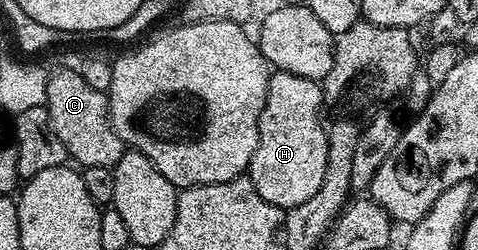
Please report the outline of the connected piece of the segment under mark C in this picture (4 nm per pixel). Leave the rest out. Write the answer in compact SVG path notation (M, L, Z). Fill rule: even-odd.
M77 70L53 71L48 77L47 96L44 103L49 112L50 123L60 142L64 144L67 155L80 164L81 167L108 167L113 168L120 157L125 154L125 142L120 140L110 120L109 97L101 90L89 87L82 74Z

